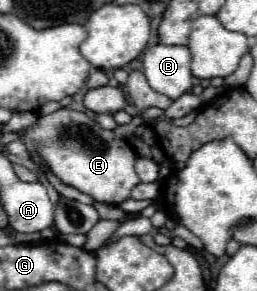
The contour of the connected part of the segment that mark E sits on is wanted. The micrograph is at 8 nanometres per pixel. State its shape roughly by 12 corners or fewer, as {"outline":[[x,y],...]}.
{"outline":[[60,108],[20,132],[64,184],[120,204],[132,146]]}

